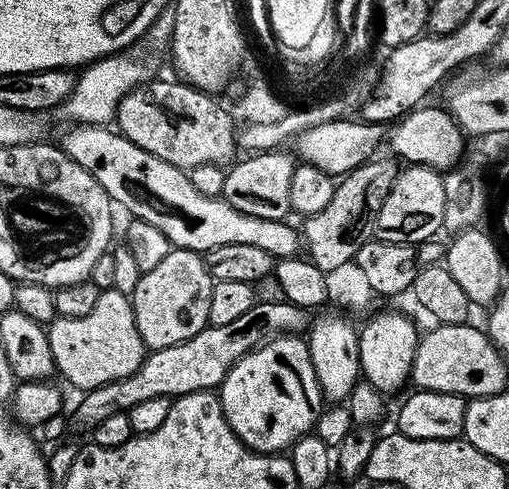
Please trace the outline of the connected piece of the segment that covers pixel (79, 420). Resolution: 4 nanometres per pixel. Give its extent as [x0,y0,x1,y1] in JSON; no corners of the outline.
[70,302,310,433]

